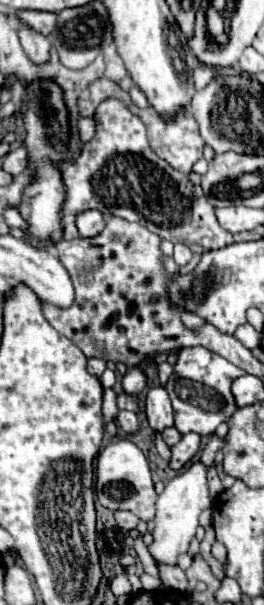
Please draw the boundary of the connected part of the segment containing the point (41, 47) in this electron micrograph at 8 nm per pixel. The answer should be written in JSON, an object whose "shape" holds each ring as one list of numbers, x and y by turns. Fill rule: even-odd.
{"shape":[[19,25,19,39,21,39,21,45,23,45,27,57,33,63,41,65,41,63,49,61,49,49,51,49,51,45,49,45,47,37,27,29,25,25]]}

